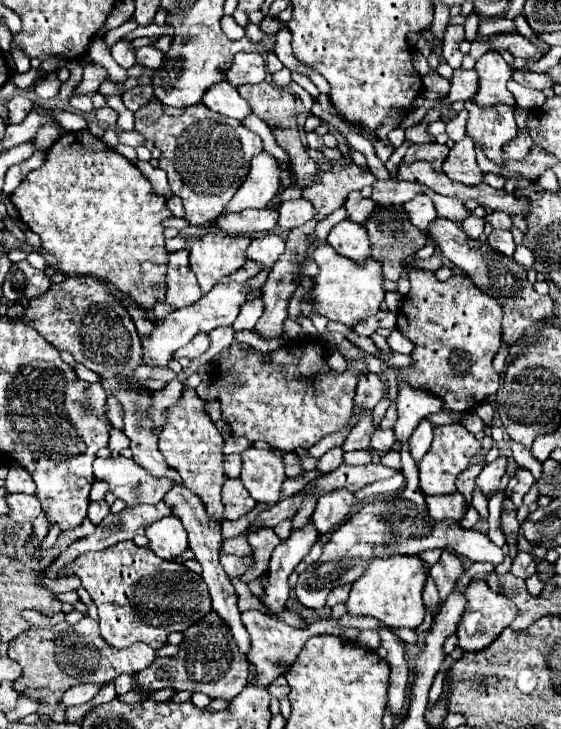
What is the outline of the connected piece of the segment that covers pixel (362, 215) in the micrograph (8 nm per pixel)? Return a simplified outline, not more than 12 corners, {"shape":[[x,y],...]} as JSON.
{"shape":[[352,191],[344,203],[348,219],[366,223],[378,203]]}

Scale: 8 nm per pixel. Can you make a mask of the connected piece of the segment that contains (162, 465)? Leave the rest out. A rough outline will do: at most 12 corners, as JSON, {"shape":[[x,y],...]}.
{"shape":[[66,277],[30,299],[56,349],[122,405],[134,461],[180,481],[148,417],[154,391],[132,385],[142,345],[110,285]]}

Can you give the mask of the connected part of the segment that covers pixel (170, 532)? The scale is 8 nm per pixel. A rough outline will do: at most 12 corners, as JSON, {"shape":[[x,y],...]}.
{"shape":[[176,515],[146,529],[150,549],[162,559],[188,549],[186,529]]}

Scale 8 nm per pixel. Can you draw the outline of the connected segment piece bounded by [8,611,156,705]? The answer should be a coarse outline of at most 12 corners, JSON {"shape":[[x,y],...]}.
{"shape":[[98,623],[30,629],[10,641],[16,691],[54,705],[78,683],[110,683],[150,667],[146,643],[110,647]]}

